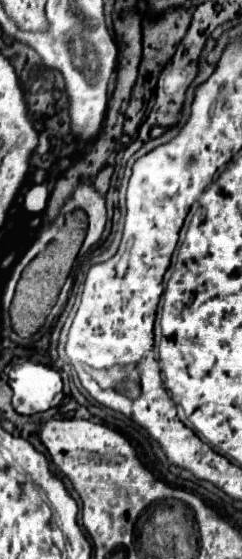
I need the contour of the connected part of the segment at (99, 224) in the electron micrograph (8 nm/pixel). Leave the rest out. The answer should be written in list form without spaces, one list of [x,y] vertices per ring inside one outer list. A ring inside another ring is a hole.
[[[82,182],[80,188],[74,192],[72,200],[68,200],[64,204],[60,214],[64,214],[64,210],[72,212],[75,207],[81,208],[87,214],[88,228],[86,228],[86,239],[84,242],[90,249],[93,245],[98,244],[105,229],[107,221],[105,198],[102,198],[88,182]]]

